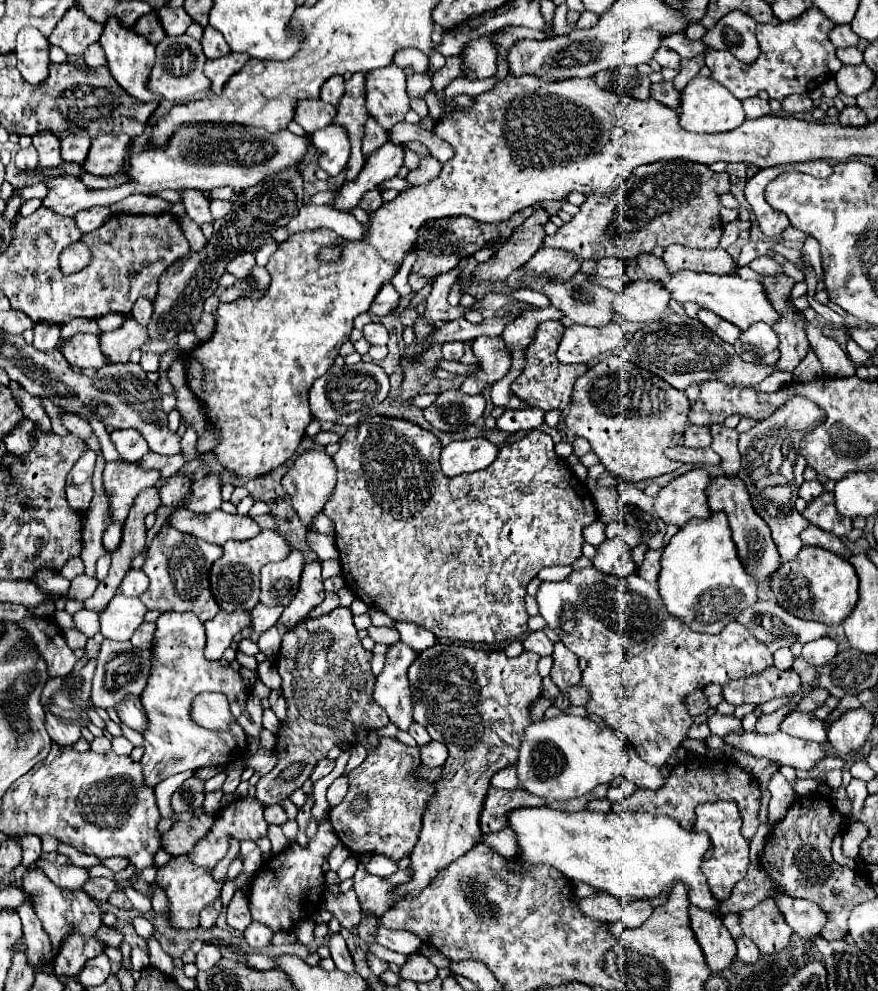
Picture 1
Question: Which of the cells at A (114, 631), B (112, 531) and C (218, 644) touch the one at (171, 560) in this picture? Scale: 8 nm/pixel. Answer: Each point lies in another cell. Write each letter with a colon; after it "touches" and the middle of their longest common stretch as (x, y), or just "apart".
A: touches (143, 604)
B: apart
C: touches (213, 618)

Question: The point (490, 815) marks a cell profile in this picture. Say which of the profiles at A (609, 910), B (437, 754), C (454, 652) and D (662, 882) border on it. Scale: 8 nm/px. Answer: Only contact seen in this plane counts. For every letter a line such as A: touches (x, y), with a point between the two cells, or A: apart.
A: apart
B: apart
C: touches (481, 810)
D: touches (521, 808)

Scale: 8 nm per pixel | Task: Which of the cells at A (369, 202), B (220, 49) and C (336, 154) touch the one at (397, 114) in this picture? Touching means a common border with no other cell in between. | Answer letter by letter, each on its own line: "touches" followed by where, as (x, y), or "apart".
A: apart
B: apart
C: apart

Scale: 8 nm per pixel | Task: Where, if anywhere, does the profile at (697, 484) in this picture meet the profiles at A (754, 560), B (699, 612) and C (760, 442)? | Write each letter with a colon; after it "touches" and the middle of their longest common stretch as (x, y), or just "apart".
A: touches (707, 498)
B: touches (693, 518)
C: apart

